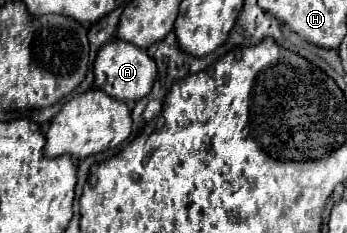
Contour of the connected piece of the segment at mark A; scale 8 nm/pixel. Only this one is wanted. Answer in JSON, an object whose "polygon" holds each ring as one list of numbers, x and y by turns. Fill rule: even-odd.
{"polygon":[[114,38,98,50,98,56,94,60,94,76,94,86,110,94,112,98,118,98,122,102,136,102,150,94,156,78,156,64,146,50]]}

